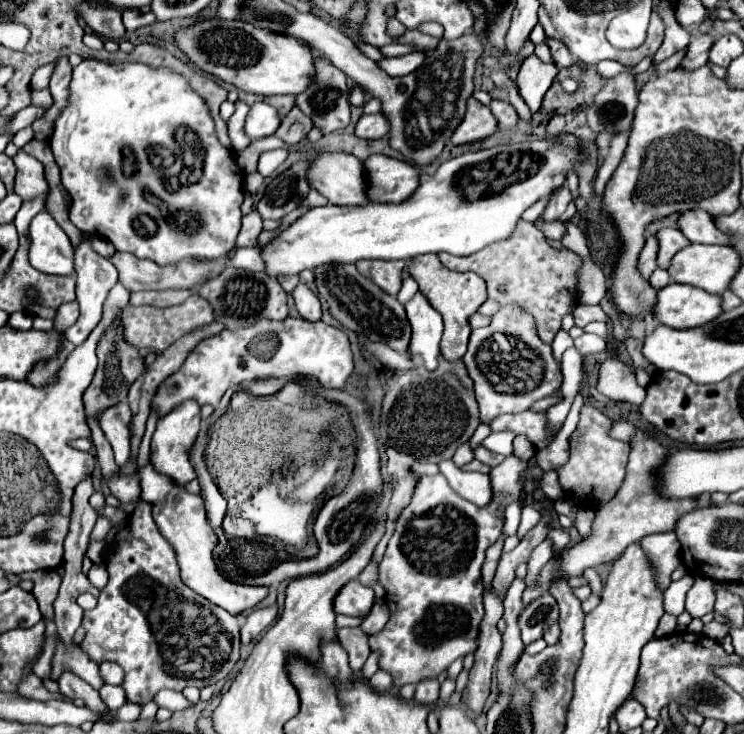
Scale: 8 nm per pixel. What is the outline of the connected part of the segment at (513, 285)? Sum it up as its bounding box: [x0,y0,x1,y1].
[439,220,581,344]

